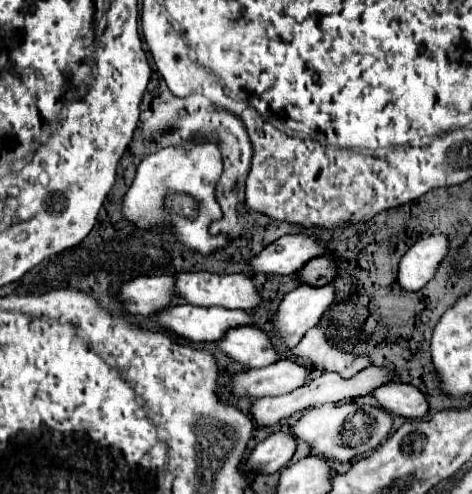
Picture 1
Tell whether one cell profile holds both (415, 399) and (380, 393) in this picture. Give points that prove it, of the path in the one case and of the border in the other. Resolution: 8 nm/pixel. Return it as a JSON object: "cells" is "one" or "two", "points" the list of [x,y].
{"cells":"one","points":[[398,396]]}

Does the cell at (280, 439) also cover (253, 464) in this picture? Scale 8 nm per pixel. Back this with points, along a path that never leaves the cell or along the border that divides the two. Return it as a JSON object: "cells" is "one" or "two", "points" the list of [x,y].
{"cells":"one","points":[[271,457]]}

